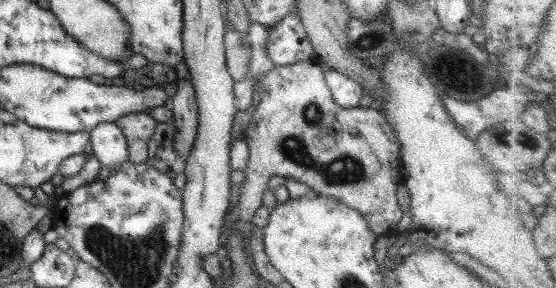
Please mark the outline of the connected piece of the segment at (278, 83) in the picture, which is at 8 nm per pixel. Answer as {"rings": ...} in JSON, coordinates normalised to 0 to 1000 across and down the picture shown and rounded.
{"rings":[[[561,201],[520,229],[495,229],[491,243],[459,267],[469,309],[469,354],[455,392],[455,420],[441,455],[448,497],[448,559],[441,625],[430,649],[430,705],[408,733],[415,753],[442,771],[455,767],[459,733],[471,715],[473,663],[493,608],[531,622],[559,649],[563,674],[592,681],[642,729],[660,785],[682,816],[716,813],[716,774],[725,747],[714,705],[714,656],[723,635],[719,597],[719,497],[682,378],[619,375],[603,358],[586,288],[581,240]]]}

